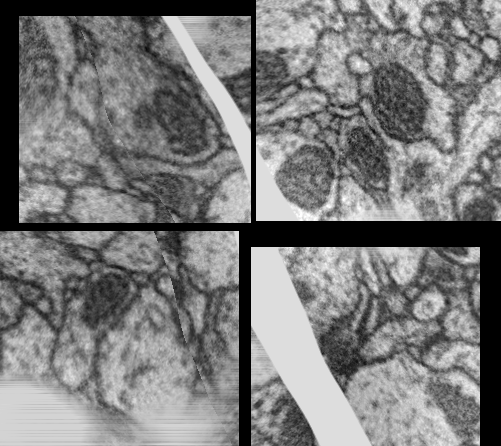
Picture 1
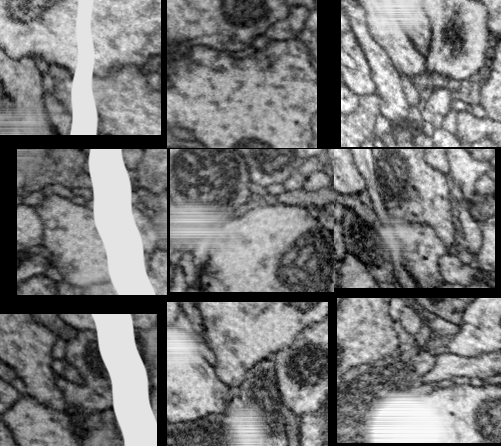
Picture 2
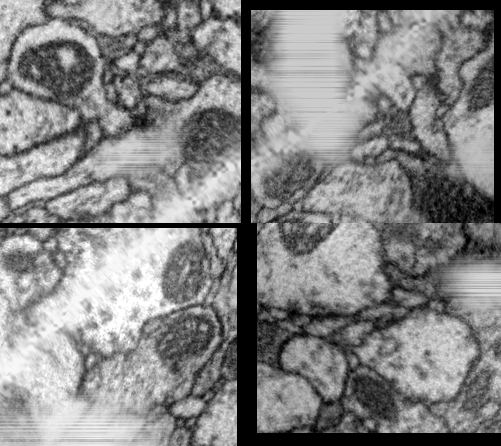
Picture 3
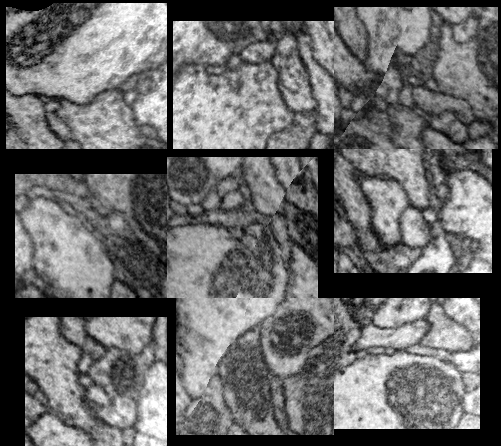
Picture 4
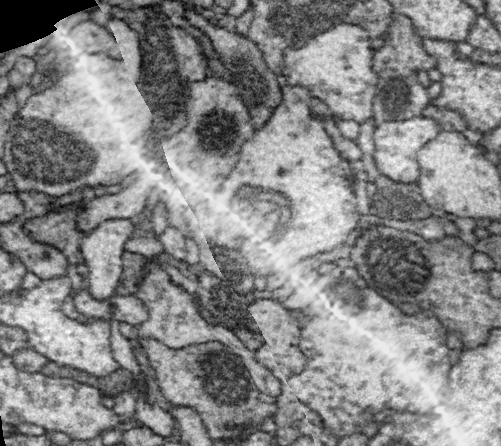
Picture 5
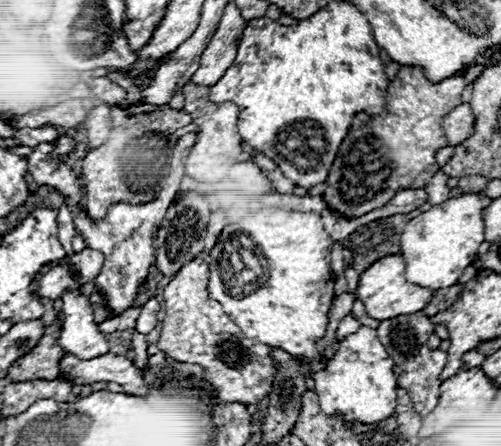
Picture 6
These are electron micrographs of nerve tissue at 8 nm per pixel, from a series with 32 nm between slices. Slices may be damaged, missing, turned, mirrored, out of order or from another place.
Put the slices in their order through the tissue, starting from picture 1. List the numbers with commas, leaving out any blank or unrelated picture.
1, 3, 6, 5, 2, 4

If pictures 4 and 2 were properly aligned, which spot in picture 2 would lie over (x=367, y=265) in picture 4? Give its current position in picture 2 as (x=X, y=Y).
(x=420, y=305)

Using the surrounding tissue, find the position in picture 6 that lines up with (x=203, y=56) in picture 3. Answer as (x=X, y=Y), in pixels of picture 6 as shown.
(x=65, y=151)

